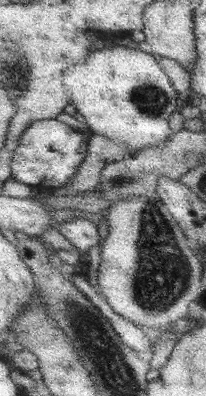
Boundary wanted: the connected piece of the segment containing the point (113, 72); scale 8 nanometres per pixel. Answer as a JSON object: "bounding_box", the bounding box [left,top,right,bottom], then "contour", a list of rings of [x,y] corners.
{"bounding_box":[65,45,180,151],"contour":[[[119,45],[106,51],[94,50],[85,63],[70,68],[65,74],[67,89],[73,105],[78,110],[78,117],[90,126],[92,133],[123,142],[138,151],[157,146],[159,142],[169,140],[174,134],[172,117],[180,108],[180,94],[172,86],[170,76],[162,70],[160,61],[156,60],[152,53]]]}

